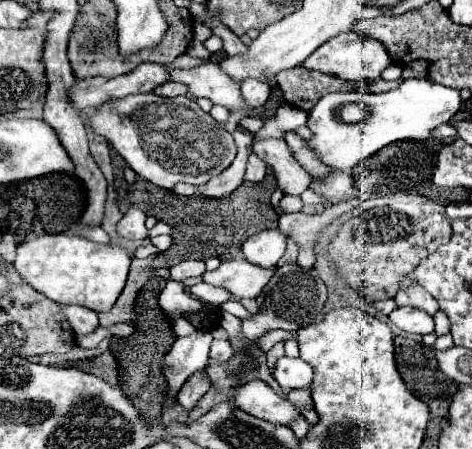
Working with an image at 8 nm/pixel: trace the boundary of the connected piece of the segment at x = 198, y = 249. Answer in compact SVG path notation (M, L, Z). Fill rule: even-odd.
M268 171L262 183L244 181L232 195L222 199L208 199L202 195L182 197L168 189L160 189L142 177L136 177L136 181L126 187L126 199L120 201L120 209L124 211L126 205L136 203L146 215L174 227L174 245L156 257L156 267L172 267L184 259L206 261L210 257L220 257L220 261L228 261L244 257L242 243L250 233L256 233L256 229L274 229L278 225L278 215L270 207L270 195L276 187L276 177L272 171Z

